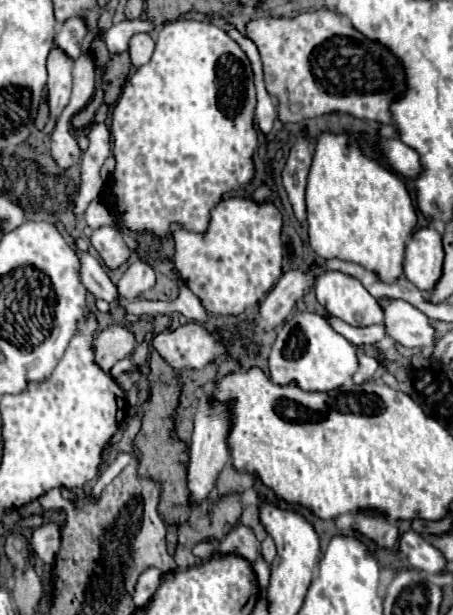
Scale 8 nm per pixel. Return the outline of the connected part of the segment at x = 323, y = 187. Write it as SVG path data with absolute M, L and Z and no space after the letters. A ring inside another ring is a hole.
M324 131L318 135L306 185L306 207L310 245L316 251L316 255L324 259L338 257L344 261L358 263L364 269L378 273L386 283L394 283L402 275L406 241L410 239L416 227L416 209L412 205L404 181L394 171L384 167L378 159L364 155L360 141L350 141L350 135L346 133Z

